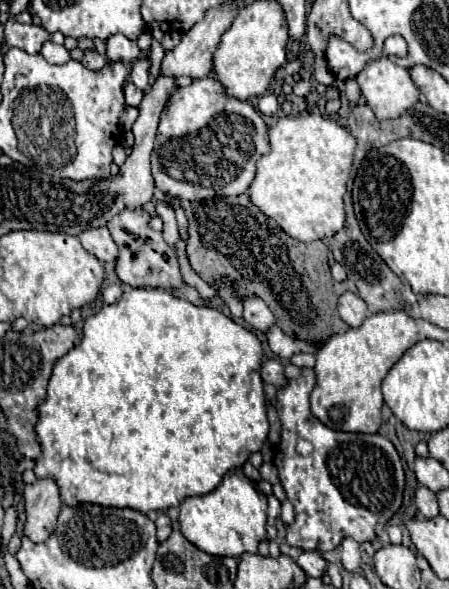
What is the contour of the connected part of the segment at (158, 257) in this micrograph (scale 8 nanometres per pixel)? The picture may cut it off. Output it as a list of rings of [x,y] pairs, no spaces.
[[[125,208],[119,216],[107,222],[107,228],[111,230],[113,240],[119,246],[119,258],[117,258],[117,276],[127,286],[153,286],[153,288],[171,288],[183,284],[183,276],[179,272],[177,254],[173,248],[169,248],[161,236],[161,232],[155,232],[147,226],[151,214],[143,210],[129,210]]]

